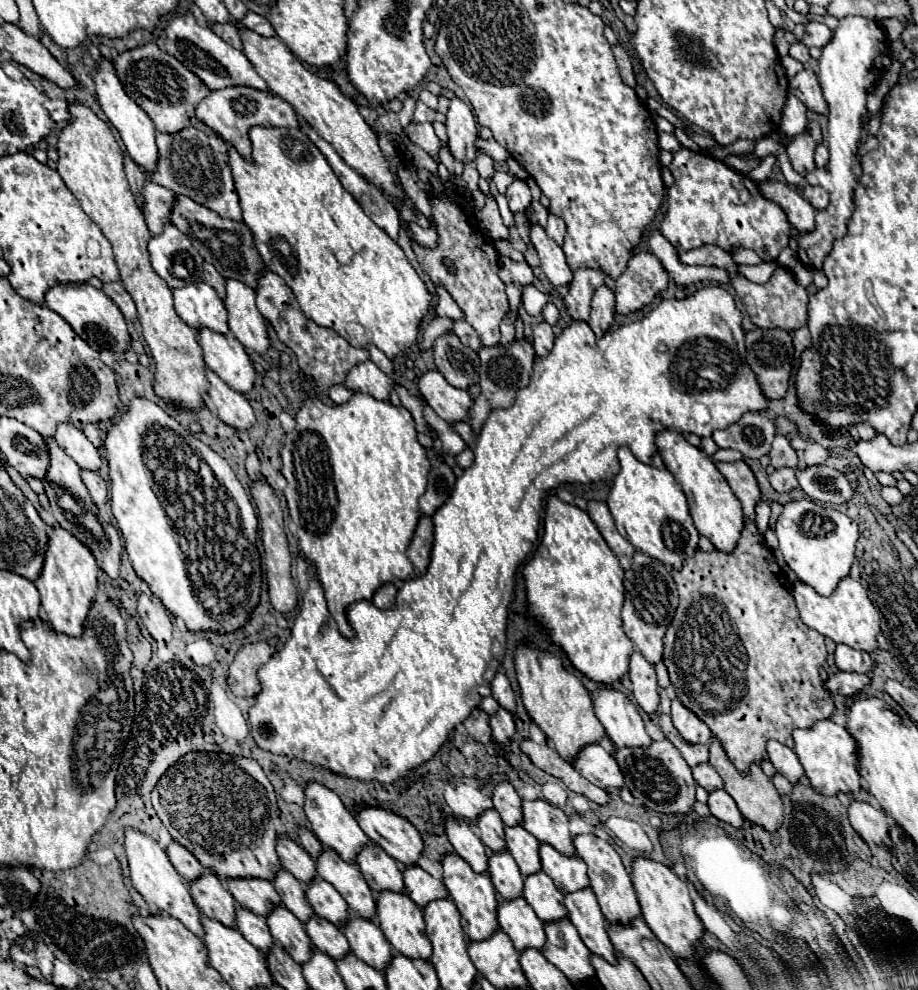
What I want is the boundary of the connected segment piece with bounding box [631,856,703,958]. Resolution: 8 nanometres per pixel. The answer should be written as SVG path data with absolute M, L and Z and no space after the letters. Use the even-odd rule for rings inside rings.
M639 856L633 860L631 880L633 880L633 888L637 892L637 900L641 904L643 920L647 922L647 926L651 928L655 938L659 942L663 942L673 954L677 954L681 958L689 958L695 950L697 940L703 936L703 924L693 910L689 886L683 880L679 880L669 870L669 866L659 864L645 856Z

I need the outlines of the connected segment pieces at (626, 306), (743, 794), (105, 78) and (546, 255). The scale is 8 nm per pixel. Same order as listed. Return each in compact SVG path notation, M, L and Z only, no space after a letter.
M651 252L635 254L625 272L617 278L615 298L617 312L629 314L653 302L669 284L669 274L661 260Z
M711 738L711 744L709 744L709 764L717 770L717 774L723 778L723 784L725 784L725 792L735 800L737 808L741 810L741 814L745 818L749 818L751 822L763 826L765 830L773 832L781 826L783 822L783 804L781 804L781 796L779 792L775 790L775 786L771 784L771 780L763 774L761 766L759 764L751 764L749 772L747 774L741 774L733 762L727 758L721 742L717 738Z
M101 56L101 62L97 64L97 72L95 72L95 90L97 90L97 100L105 112L105 116L109 118L109 122L117 128L117 132L121 134L121 140L129 152L129 156L143 168L143 170L153 170L155 162L157 162L157 146L155 146L155 124L153 120L123 92L123 86L117 78L115 66L109 58Z
M531 224L531 242L541 260L541 268L555 286L567 286L573 280L573 272L565 262L565 254L557 242L553 242L545 228L539 224Z

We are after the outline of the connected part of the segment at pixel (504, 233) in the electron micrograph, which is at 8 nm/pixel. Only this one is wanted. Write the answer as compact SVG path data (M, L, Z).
M487 198L485 208L477 210L475 216L481 222L481 230L487 232L489 236L495 236L495 238L507 238L509 236L509 228L503 224L497 202L493 198Z

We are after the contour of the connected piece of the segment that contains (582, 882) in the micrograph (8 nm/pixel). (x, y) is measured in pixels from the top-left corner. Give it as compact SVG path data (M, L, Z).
M541 844L539 856L541 856L541 870L553 880L553 884L557 884L557 888L563 894L589 886L585 862L577 854L565 856L551 844Z

